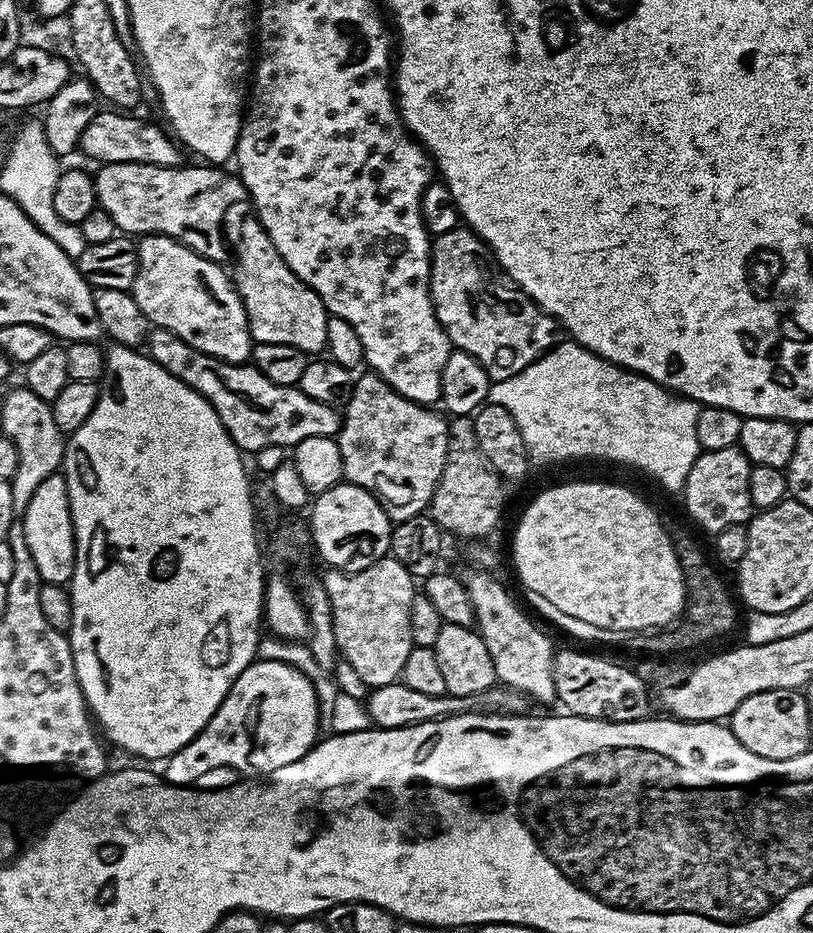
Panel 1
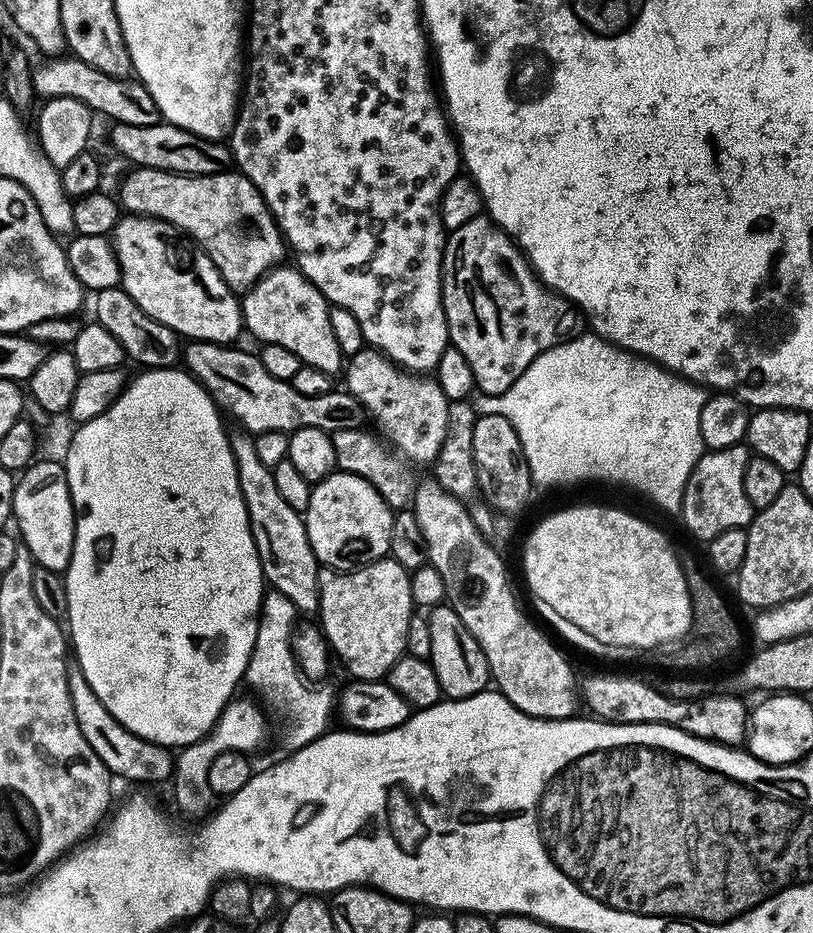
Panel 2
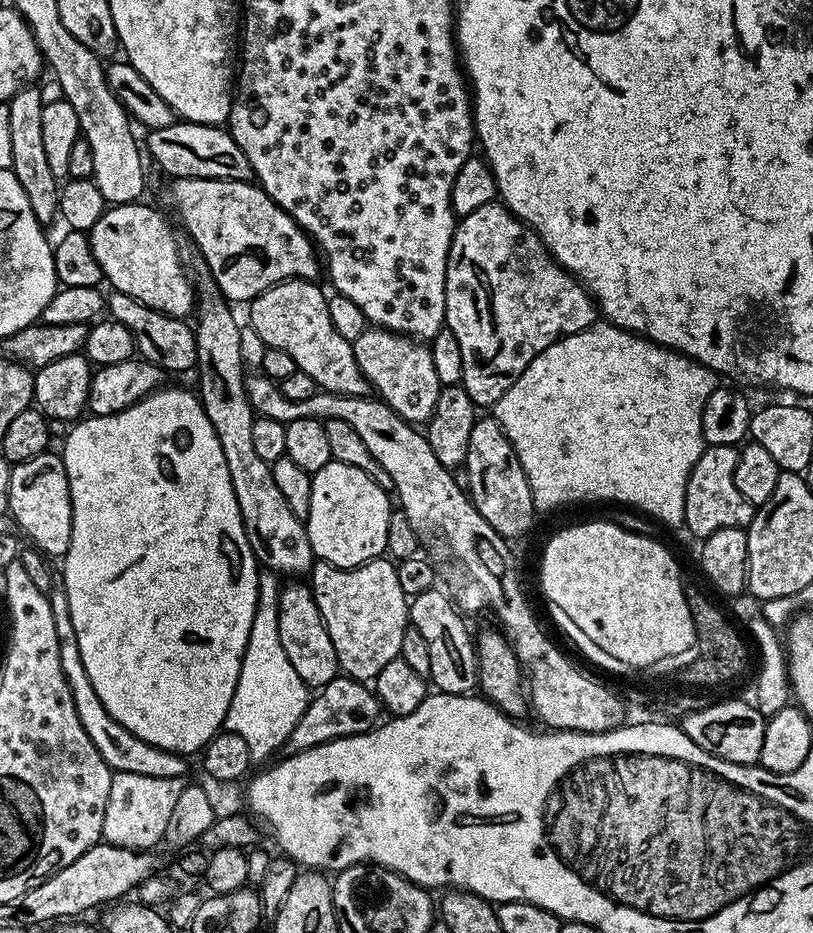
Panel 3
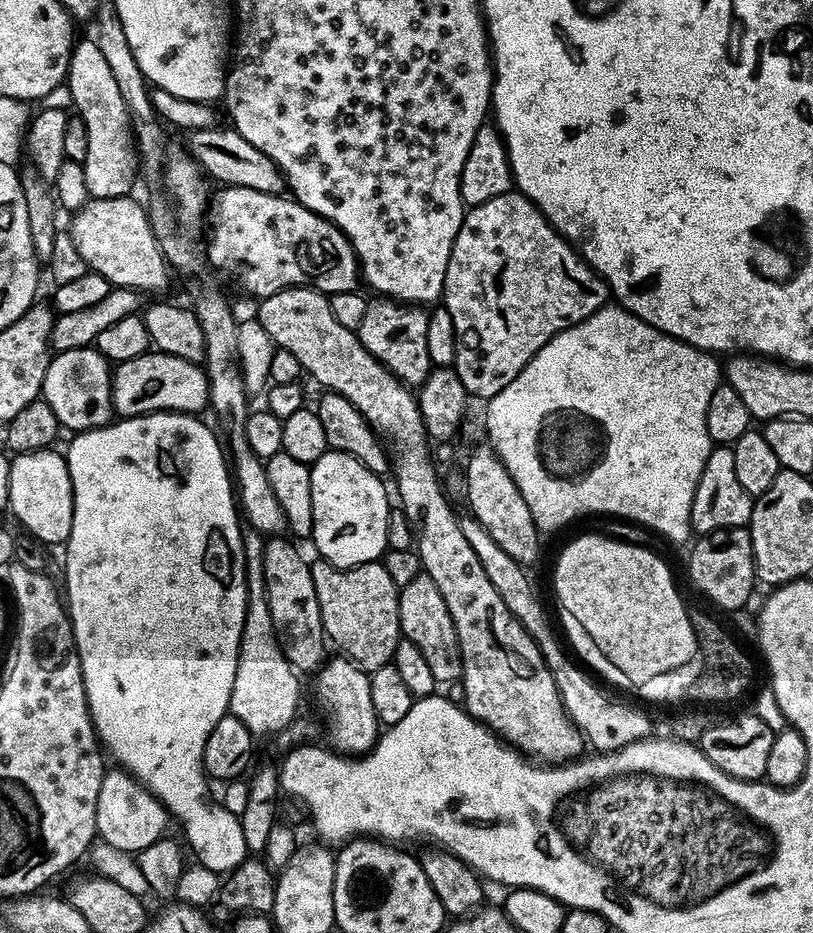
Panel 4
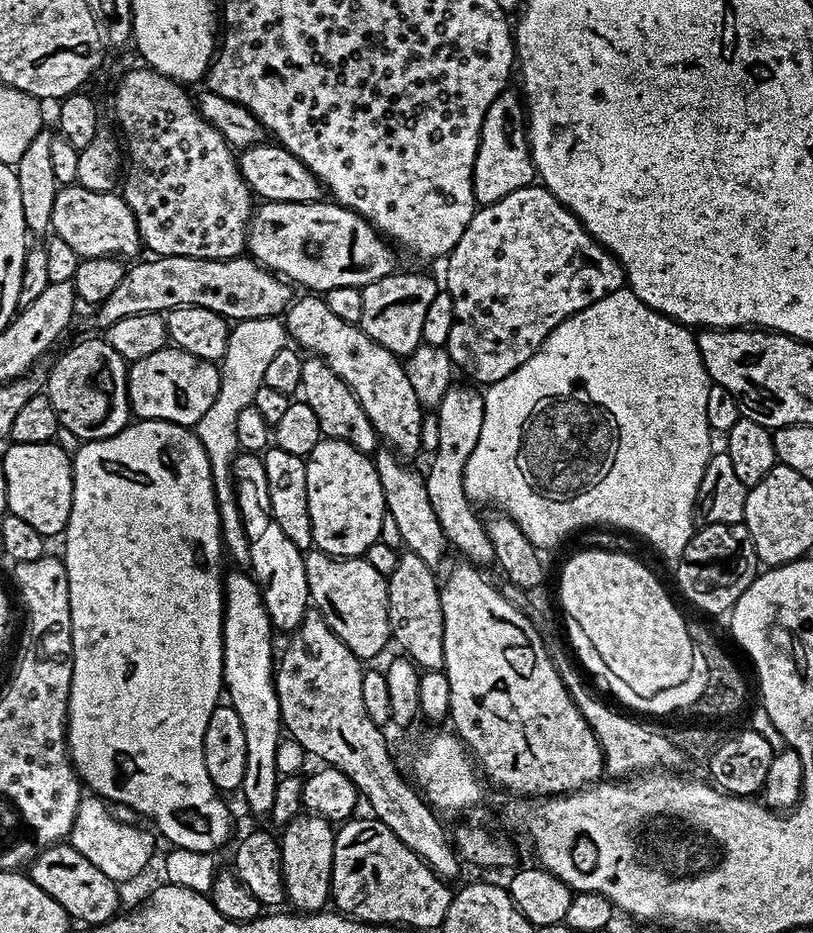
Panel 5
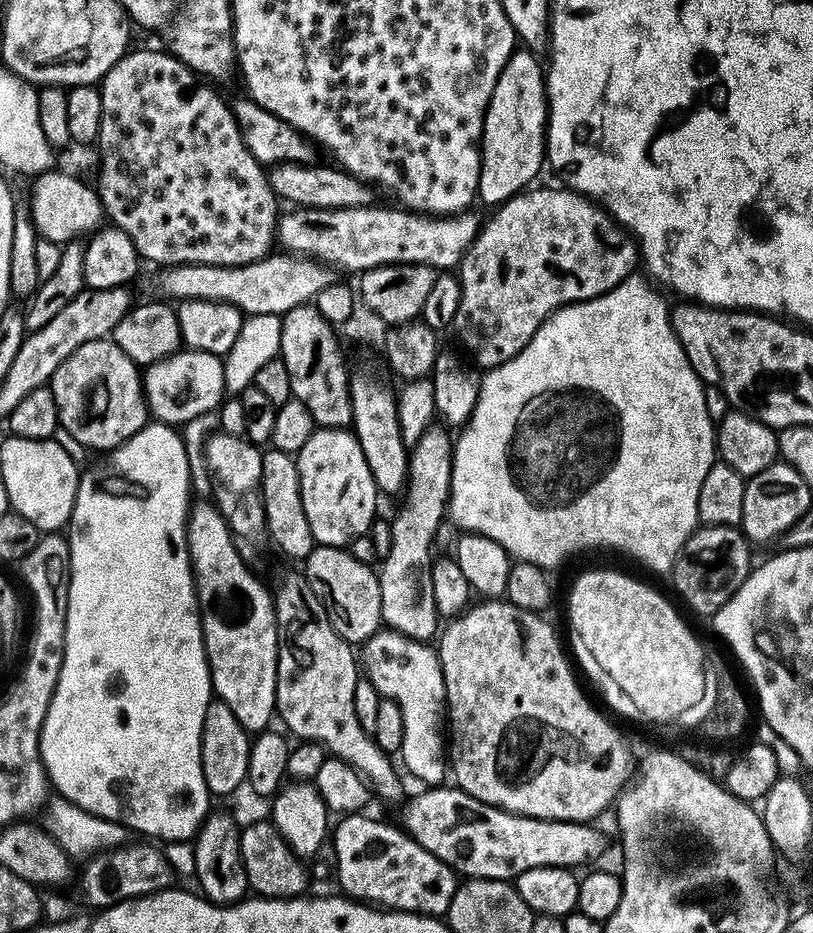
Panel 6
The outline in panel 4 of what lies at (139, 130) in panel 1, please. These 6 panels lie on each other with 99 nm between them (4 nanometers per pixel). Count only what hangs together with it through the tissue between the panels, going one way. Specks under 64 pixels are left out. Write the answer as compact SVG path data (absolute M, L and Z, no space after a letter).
M217 126L198 130L191 133L187 139L187 151L200 163L200 167L213 181L221 180L219 183L224 186L277 194L285 191L284 175L281 174L278 165L270 158L266 158L266 154L262 154L258 146L250 146L250 142L246 142L246 138L242 138L242 134L238 134L235 128Z

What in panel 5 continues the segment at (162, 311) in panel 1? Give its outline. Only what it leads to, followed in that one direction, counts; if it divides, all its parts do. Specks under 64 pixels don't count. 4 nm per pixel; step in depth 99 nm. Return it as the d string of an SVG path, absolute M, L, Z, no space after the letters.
M79 183L61 187L54 198L54 214L52 215L51 231L58 238L63 238L81 258L90 256L114 256L117 258L135 257L136 251L141 251L138 226L134 222L134 213L130 206L126 206L123 195L115 191L99 192L98 190L84 189Z

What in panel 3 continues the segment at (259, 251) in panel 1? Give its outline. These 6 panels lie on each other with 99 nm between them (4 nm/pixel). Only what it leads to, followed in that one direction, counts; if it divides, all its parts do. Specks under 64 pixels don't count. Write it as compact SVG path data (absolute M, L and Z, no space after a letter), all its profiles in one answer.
M284 280L247 305L247 323L262 338L265 346L286 350L294 358L297 369L314 378L317 389L339 396L367 396L370 385L355 362L352 341L342 338L330 322L328 296L310 280Z

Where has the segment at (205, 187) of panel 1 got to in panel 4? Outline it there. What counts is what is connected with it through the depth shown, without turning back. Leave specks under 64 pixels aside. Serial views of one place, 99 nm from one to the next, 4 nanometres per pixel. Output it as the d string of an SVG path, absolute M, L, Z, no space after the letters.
M231 186L219 190L217 196L215 193L214 211L210 216L212 233L208 236L208 248L206 244L206 260L211 267L213 264L218 271L225 272L242 291L263 298L297 286L314 288L325 294L351 292L357 287L361 279L360 261L356 259L352 241L337 224L306 210L306 206L284 194Z

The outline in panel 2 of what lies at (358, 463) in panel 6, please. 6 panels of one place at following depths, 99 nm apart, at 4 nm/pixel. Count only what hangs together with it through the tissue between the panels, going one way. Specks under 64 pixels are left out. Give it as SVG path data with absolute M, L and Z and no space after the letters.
M331 472L326 479L312 485L310 506L303 513L304 525L321 565L337 570L351 570L371 560L383 560L389 555L393 509L374 490L366 478L349 472Z

